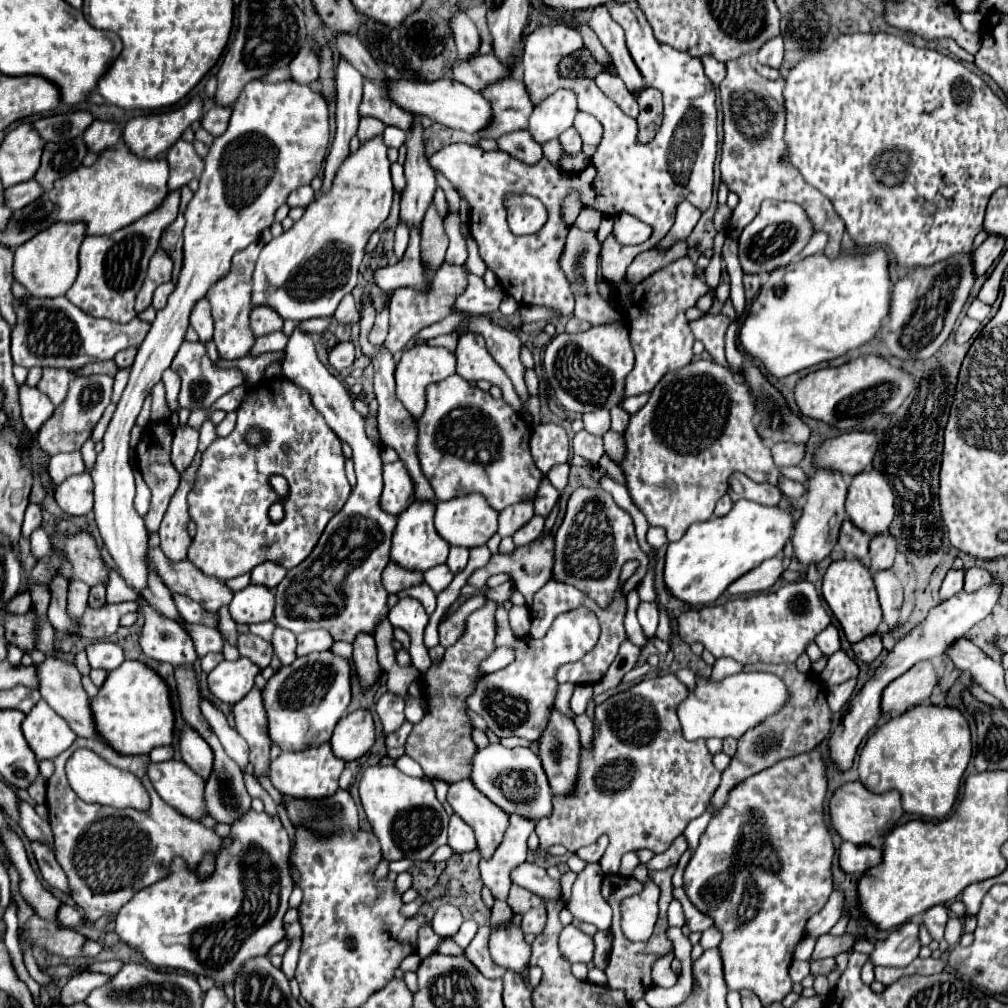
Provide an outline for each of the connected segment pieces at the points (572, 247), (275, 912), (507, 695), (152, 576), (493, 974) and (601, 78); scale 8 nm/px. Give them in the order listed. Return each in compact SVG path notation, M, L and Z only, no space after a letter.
M573 224L569 228L567 242L565 242L563 254L559 258L561 270L563 270L565 278L569 280L573 296L575 296L575 316L579 320L591 322L593 326L607 324L607 322L613 322L613 320L621 320L619 304L607 302L605 298L601 298L601 294L597 290L597 284L599 284L599 272L597 272L597 268L599 268L599 252L601 252L601 244L597 240L597 234L595 232L583 232Z
M249 810L231 826L231 836L225 838L225 846L215 862L215 872L205 882L189 872L181 858L173 860L171 872L161 882L139 890L117 914L117 934L133 950L141 950L143 956L155 968L185 970L189 974L203 974L215 978L219 986L233 982L237 970L245 960L267 954L269 948L285 936L283 916L287 912L287 900L293 890L293 878L289 870L289 834L281 820L269 818L265 812Z
M499 606L497 624L499 628L497 628L495 646L513 648L515 660L501 670L479 678L473 694L467 696L467 706L487 722L487 726L493 730L495 736L499 736L499 726L509 726L509 728L503 728L503 736L539 738L549 718L549 708L553 708L555 690L557 690L557 680L555 680L557 666L579 660L589 650L593 650L601 634L599 620L591 610L581 606L581 608L559 614L553 626L549 628L549 632L545 634L545 638L541 640L535 640L531 636L517 638L511 632L507 610Z
M149 566L149 576L147 576L147 586L145 590L141 592L143 598L147 598L147 602L165 618L171 618L175 620L177 624L183 626L183 618L179 616L177 612L177 606L173 602L173 596L171 596L171 590L163 584L163 580L157 576L157 572Z
M481 926L471 940L471 944L465 948L465 956L471 960L471 964L485 976L485 978L501 978L507 970L503 966L497 966L497 962L489 954L489 926Z
M599 72L595 76L595 84L631 118L637 118L639 108L637 108L637 100L633 98L633 94L625 88L625 84L621 82L621 78L617 78L617 74L611 72Z

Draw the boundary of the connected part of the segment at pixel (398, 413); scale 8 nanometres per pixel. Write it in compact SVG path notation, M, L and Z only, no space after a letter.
M365 294L365 296L361 296L359 346L361 346L363 354L369 354L371 364L375 366L375 396L377 396L377 402L379 402L377 418L379 418L381 440L383 440L385 446L391 446L399 454L399 460L405 464L405 468L407 468L407 472L409 472L409 476L413 480L413 486L415 486L415 500L419 500L419 502L437 502L437 498L435 498L429 482L425 482L425 476L421 474L419 462L417 462L417 454L415 454L415 438L417 438L415 432L417 432L417 428L415 428L415 422L409 416L409 412L405 410L405 406L395 396L395 378L393 378L395 362L393 362L393 356L391 356L391 352L383 344L371 344L369 338L367 338L369 332L371 332L371 328L373 328L373 322L375 322L375 306L373 306L373 300Z

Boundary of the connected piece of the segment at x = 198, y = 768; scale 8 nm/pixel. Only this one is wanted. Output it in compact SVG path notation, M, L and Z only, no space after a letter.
M185 726L181 730L179 752L183 762L191 766L191 770L201 774L203 778L209 778L213 770L213 752L209 750L209 744L191 726Z

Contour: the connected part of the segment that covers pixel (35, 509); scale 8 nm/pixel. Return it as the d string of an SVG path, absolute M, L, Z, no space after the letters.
M29 504L25 510L25 520L23 520L23 536L29 538L31 530L41 526L41 508L37 504Z

